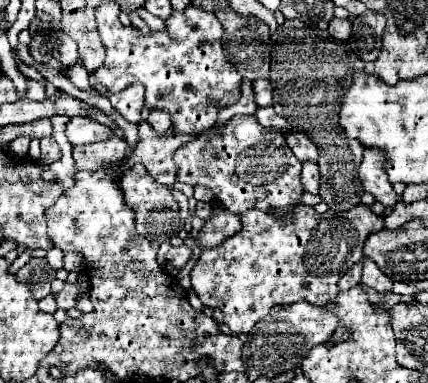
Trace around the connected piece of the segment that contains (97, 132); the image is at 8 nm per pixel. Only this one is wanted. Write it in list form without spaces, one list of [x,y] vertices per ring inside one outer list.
[[[71,118],[67,124],[67,138],[73,146],[77,144],[91,144],[109,140],[113,136],[113,130],[109,126],[103,126],[91,118]]]

